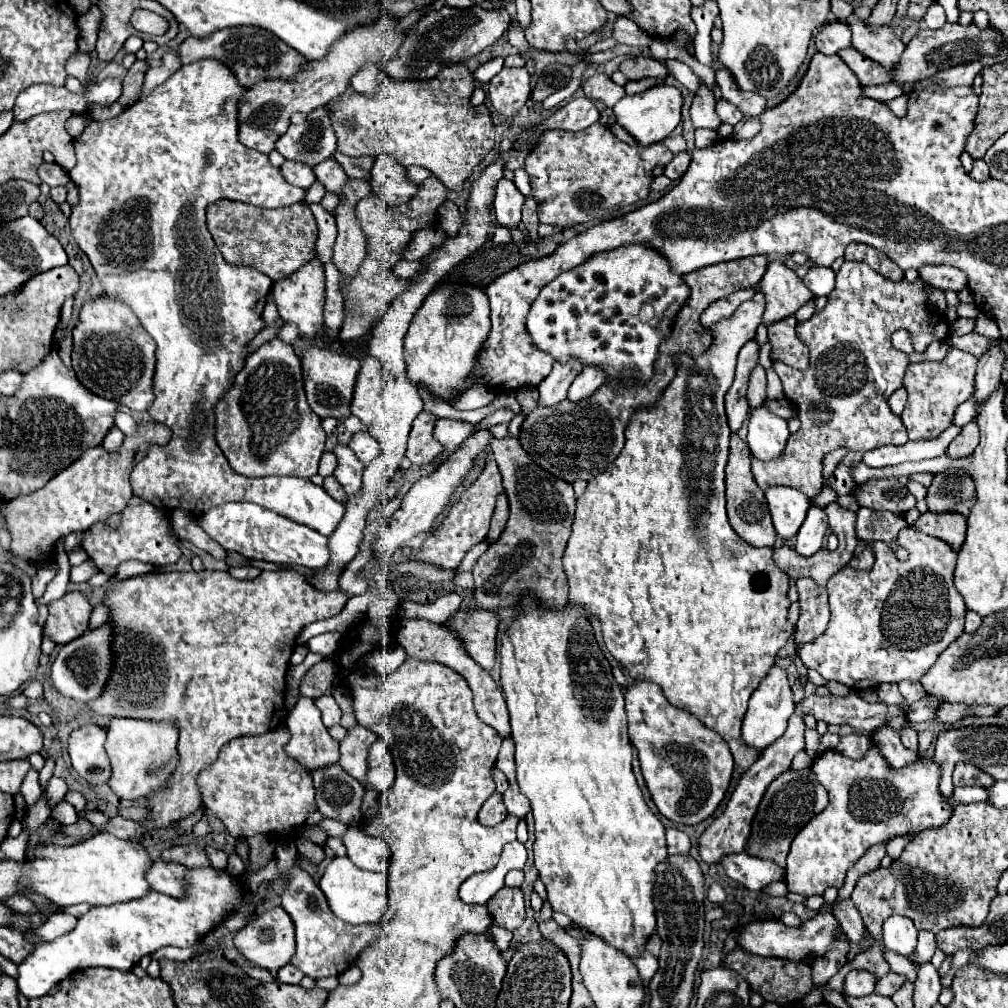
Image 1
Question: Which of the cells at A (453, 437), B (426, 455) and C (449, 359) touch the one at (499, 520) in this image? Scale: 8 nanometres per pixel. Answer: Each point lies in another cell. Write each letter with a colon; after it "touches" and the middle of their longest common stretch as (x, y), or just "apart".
A: apart
B: apart
C: apart

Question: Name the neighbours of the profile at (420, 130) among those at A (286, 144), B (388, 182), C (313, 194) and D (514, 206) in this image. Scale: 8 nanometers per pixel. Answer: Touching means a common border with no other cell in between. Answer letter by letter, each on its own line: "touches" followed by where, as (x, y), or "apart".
A: touches (332, 128)
B: touches (394, 158)
C: apart
D: apart

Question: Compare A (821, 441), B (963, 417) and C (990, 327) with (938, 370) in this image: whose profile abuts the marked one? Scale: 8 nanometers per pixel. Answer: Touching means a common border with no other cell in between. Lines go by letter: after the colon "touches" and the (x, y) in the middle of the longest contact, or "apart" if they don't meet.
A: touches (905, 427)
B: touches (959, 405)
C: apart

